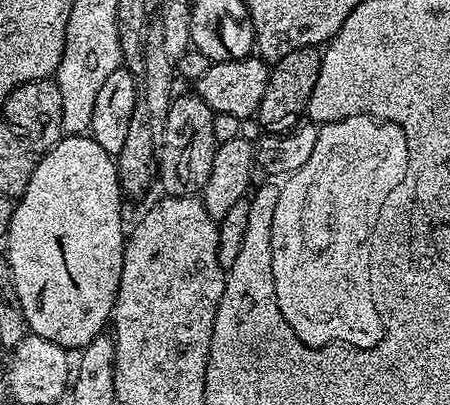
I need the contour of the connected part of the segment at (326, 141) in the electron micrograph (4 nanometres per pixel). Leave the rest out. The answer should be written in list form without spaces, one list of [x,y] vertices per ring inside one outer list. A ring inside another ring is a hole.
[[[349,115],[339,122],[322,124],[318,128],[315,148],[311,151],[307,163],[293,175],[286,176],[280,186],[279,202],[275,205],[274,224],[271,231],[272,247],[272,276],[275,280],[276,301],[284,320],[295,330],[295,335],[309,347],[325,347],[341,344],[343,340],[351,341],[355,345],[371,345],[379,337],[379,319],[375,309],[369,301],[367,293],[367,237],[371,233],[371,225],[383,195],[401,179],[405,171],[405,154],[407,149],[406,134],[397,123],[388,123],[385,120],[376,120],[369,115]]]

